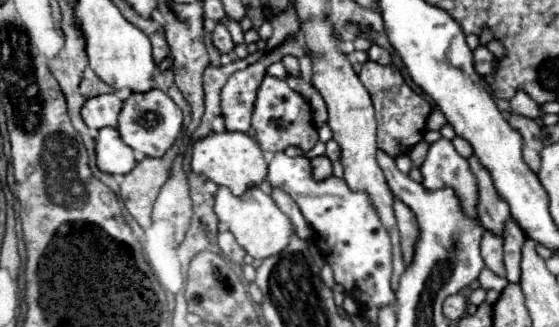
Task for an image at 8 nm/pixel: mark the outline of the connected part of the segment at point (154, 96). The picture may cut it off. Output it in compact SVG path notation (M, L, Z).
M152 88L148 92L132 92L124 100L124 108L120 110L120 120L118 120L118 132L132 150L160 158L174 144L180 130L182 130L182 112L172 102L172 98L162 90Z

